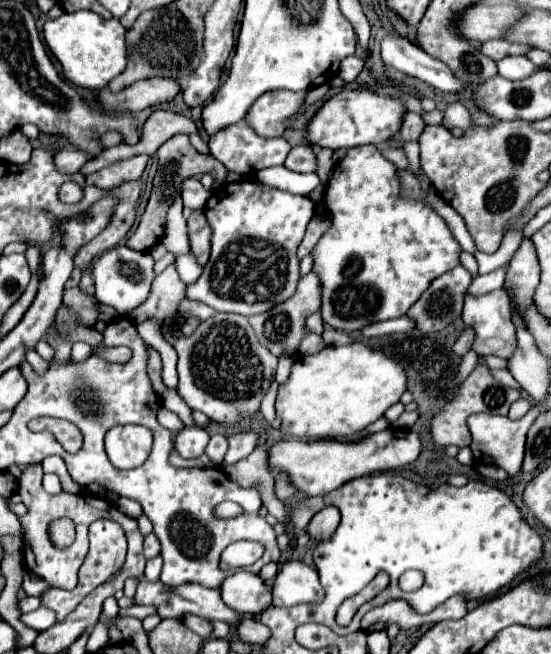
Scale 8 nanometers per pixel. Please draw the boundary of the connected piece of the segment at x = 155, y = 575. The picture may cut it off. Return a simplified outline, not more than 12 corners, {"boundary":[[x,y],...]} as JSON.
{"boundary":[[161,557],[147,561],[145,577],[157,581],[161,573]]}

